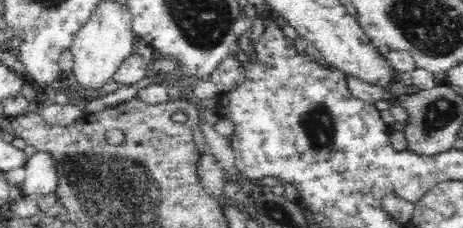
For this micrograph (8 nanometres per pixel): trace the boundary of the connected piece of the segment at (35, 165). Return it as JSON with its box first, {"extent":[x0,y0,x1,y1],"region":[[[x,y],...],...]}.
{"extent":[19,150,58,197],"region":[[[39,150],[27,160],[25,180],[19,190],[33,197],[52,194],[58,188],[58,180],[58,161],[50,151]]]}

